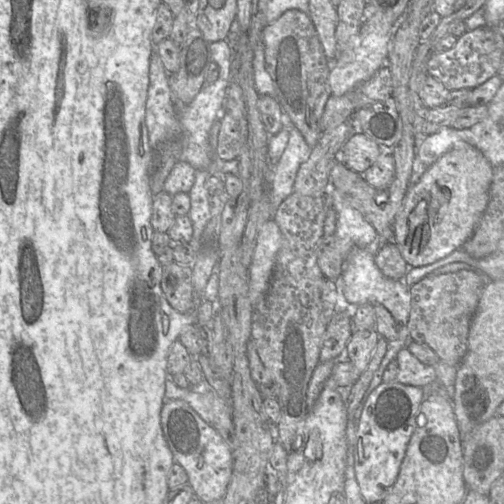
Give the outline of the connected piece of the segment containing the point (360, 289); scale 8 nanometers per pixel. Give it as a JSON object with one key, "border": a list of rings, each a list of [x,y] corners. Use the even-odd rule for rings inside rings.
{"border":[[[354,247],[346,256],[341,274],[342,292],[349,305],[363,303],[380,304],[384,306],[394,318],[397,328],[408,329],[408,320],[411,309],[410,287],[403,279],[387,278],[375,263],[375,253],[371,247]]]}

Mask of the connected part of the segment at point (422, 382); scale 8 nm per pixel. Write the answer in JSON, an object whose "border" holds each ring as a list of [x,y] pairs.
{"border":[[[403,348],[398,352],[397,362],[396,381],[401,384],[422,388],[437,378],[434,367],[421,363],[408,348]]]}

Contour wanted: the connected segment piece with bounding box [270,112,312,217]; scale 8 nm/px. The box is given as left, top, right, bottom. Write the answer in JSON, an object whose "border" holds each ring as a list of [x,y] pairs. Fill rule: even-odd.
{"border":[[[283,112],[283,127],[290,128],[287,146],[277,162],[272,167],[270,180],[270,198],[272,203],[272,217],[280,204],[294,193],[294,182],[299,167],[310,156],[312,147],[305,141],[303,135],[294,127],[288,115]]]}

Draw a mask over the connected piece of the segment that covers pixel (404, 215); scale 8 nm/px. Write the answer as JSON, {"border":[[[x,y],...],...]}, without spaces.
{"border":[[[458,143],[441,156],[415,185],[410,185],[394,222],[394,236],[401,255],[410,267],[432,264],[462,248],[473,235],[484,214],[492,183],[493,166],[474,146]]]}

